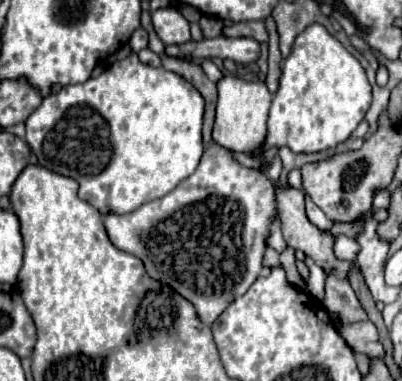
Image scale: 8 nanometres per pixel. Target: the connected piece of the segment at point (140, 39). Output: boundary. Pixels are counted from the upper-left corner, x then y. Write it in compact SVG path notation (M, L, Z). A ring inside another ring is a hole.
M137 28L133 32L133 36L129 38L129 46L133 48L133 52L139 52L139 50L147 48L147 32L143 28Z

